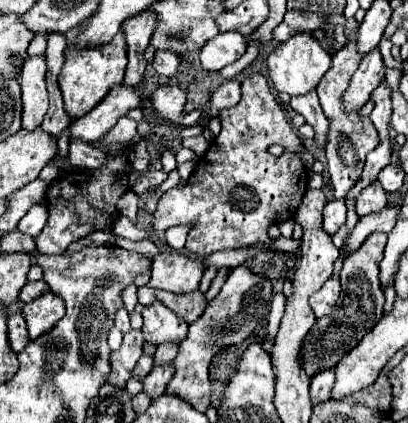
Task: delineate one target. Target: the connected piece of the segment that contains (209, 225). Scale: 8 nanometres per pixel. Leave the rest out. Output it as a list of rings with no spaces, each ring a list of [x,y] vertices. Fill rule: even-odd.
[[[254,73],[244,77],[240,87],[240,103],[232,109],[220,111],[222,131],[210,143],[208,151],[198,157],[186,185],[166,191],[152,215],[154,231],[166,231],[168,227],[182,223],[192,225],[186,249],[198,257],[258,243],[270,247],[272,239],[268,237],[268,227],[292,219],[308,189],[308,171],[302,161],[292,155],[292,149],[302,143],[282,107],[276,103],[268,79]],[[270,145],[282,145],[286,153],[274,157],[268,151]]]

